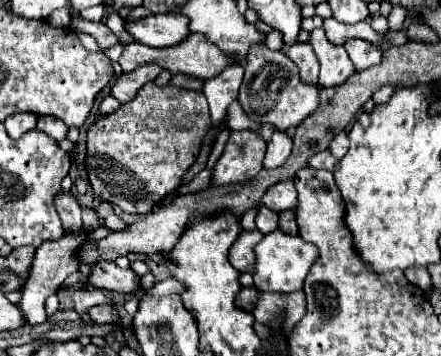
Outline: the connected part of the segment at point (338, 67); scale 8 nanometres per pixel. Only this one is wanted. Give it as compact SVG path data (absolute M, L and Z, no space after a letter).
M323 28L311 30L309 44L311 44L311 48L313 48L313 52L315 52L315 56L319 58L319 64L321 64L319 84L323 88L333 86L333 84L341 84L349 78L349 72L355 72L353 62L349 60L345 48L331 44L327 40Z

